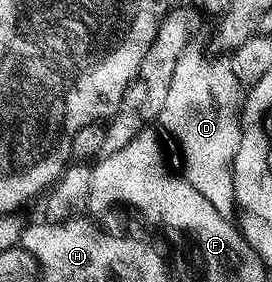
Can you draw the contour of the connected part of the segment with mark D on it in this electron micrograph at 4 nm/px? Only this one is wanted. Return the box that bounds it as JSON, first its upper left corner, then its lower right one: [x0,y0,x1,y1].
[159,64,243,215]

